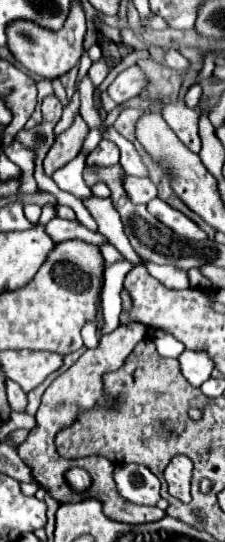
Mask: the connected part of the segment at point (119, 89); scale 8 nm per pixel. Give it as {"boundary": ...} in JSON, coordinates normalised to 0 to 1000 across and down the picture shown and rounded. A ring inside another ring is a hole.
{"boundary":[[[596,118],[516,140],[516,148],[480,159],[480,173],[516,192],[542,192],[631,173],[649,155],[658,155],[658,140],[622,129],[613,118]]]}

